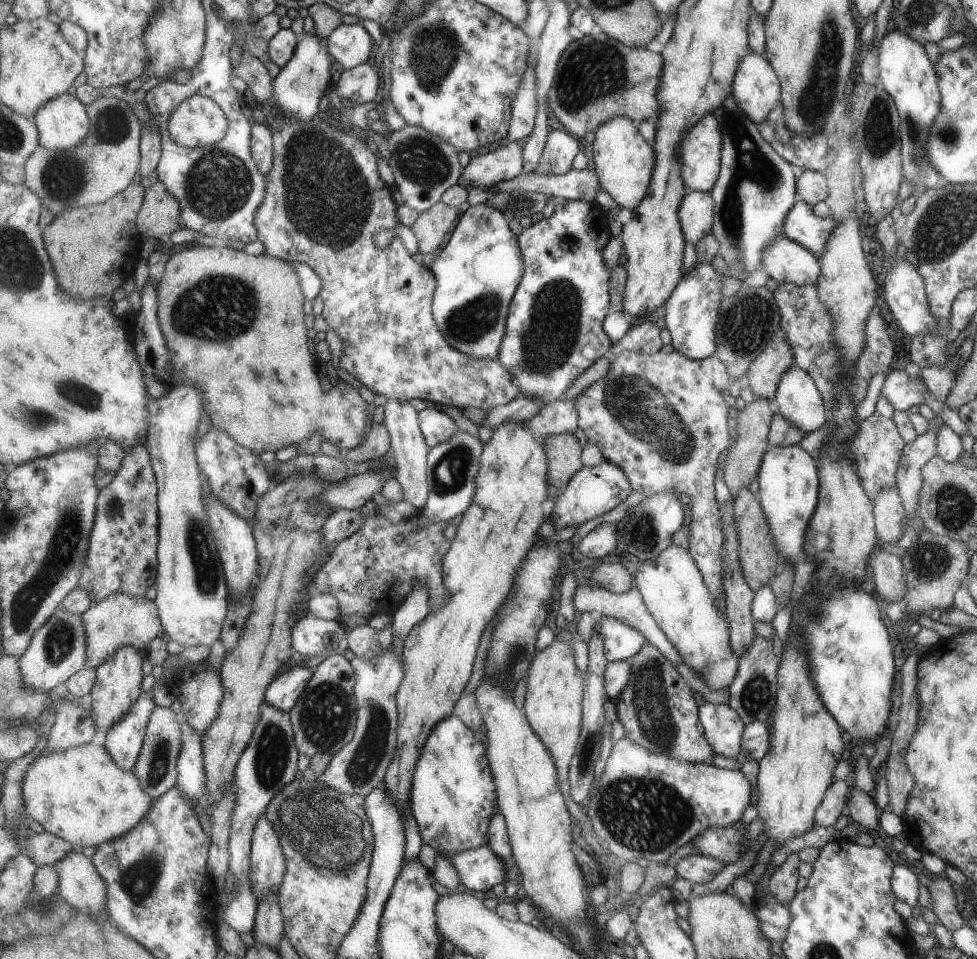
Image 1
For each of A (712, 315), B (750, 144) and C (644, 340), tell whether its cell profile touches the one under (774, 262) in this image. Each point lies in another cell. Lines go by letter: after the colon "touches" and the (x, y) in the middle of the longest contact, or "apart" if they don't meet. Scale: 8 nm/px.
A: apart
B: touches (768, 246)
C: apart

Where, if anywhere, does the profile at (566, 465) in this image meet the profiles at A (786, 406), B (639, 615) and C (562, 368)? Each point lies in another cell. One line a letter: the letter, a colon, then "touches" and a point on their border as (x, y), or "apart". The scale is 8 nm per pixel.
A: apart
B: apart
C: apart

